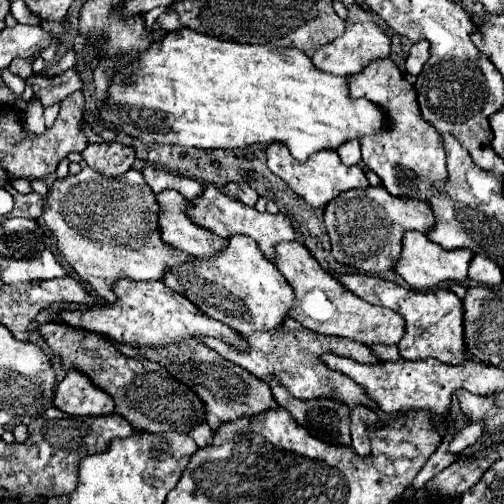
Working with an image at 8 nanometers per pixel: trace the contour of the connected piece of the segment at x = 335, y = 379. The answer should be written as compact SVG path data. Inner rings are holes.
M286 319L280 331L258 331L256 335L242 335L244 341L248 343L248 347L244 351L238 351L232 345L226 345L224 341L212 339L212 337L200 337L198 341L204 343L210 349L216 349L216 353L236 365L240 365L242 369L250 371L256 377L266 377L266 375L274 375L294 397L298 399L314 399L314 397L332 397L338 401L344 401L348 407L356 407L356 405L376 405L366 393L364 389L356 387L356 383L352 383L352 379L348 379L342 373L336 373L332 369L328 369L322 361L320 355L322 353L336 353L340 357L350 357L354 361L360 363L378 363L378 359L372 355L372 351L356 341L350 339L340 339L340 337L326 337L326 335L318 335L314 331L308 331L306 327L302 327L298 321L294 319Z

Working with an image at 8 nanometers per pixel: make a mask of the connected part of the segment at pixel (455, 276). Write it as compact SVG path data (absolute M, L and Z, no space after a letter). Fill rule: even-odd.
M408 231L402 239L402 251L400 259L396 259L394 271L412 287L420 291L428 291L440 285L440 281L464 281L468 277L468 263L472 259L470 249L456 249L456 251L444 251L440 245L432 243L424 233Z

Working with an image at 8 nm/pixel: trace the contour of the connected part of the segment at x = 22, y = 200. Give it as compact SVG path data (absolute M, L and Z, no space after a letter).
M6 181L2 183L2 187L10 189L10 195L14 197L14 207L12 211L8 213L8 217L24 217L24 219L38 219L42 215L42 195L38 193L28 193L28 195L22 195L18 193L16 189L12 189Z

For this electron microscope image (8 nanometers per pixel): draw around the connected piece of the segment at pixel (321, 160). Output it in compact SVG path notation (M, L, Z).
M270 143L266 149L266 157L268 157L268 169L274 175L278 175L280 179L284 179L296 195L304 197L306 203L310 203L314 207L328 205L328 201L332 201L340 191L368 187L368 179L366 179L364 171L358 165L346 167L344 163L340 163L336 151L318 151L316 155L312 155L312 159L308 159L308 163L296 163L296 159L292 159L288 147L284 147L280 143Z

